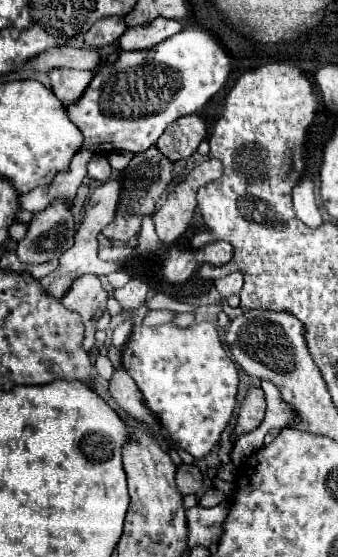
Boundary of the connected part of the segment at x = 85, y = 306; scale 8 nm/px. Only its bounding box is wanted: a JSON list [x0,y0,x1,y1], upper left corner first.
[62,275,110,351]

